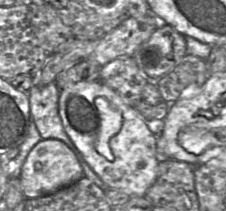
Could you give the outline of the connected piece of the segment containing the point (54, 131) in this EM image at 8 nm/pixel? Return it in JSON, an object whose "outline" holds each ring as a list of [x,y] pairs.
{"outline":[[[55,82],[45,86],[33,85],[28,91],[31,120],[34,121],[42,139],[57,139],[64,142],[75,154],[82,166],[84,176],[93,181],[104,192],[109,188],[89,167],[81,152],[64,130],[59,115],[60,89]]]}

